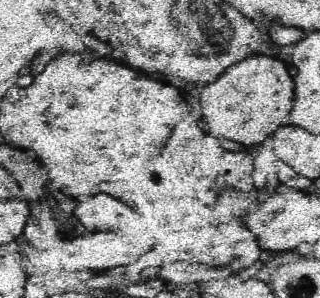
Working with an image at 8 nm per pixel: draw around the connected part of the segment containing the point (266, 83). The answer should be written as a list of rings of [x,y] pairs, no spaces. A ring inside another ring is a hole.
[[[250,55],[234,65],[230,65],[216,81],[202,87],[199,93],[201,119],[204,119],[210,133],[230,139],[242,145],[264,143],[268,133],[278,125],[288,121],[292,99],[294,99],[294,81],[286,71],[282,59],[272,55]],[[228,79],[242,79],[248,85],[232,85],[228,89]],[[242,109],[242,115],[238,113]],[[236,111],[234,115],[230,115]],[[230,115],[230,117],[226,117]]]

